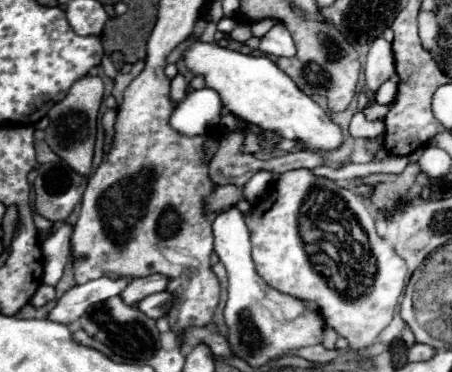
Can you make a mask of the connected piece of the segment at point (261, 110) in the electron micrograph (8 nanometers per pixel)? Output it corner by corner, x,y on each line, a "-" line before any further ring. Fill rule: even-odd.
196,41
184,51
184,61
192,73
206,77
208,87
220,93
224,109
232,111
236,117
242,117
248,123
272,131
284,139
294,139
300,147
312,151
334,151
344,143
340,125
336,125
312,97
304,95
296,83
268,57
244,55
216,43

